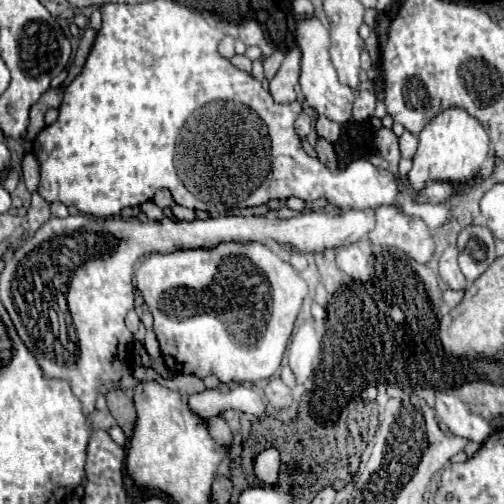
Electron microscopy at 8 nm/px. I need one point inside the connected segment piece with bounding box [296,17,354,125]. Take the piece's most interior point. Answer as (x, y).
(320, 86)

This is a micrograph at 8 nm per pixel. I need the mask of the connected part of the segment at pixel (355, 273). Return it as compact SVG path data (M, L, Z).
M352 243L348 247L340 247L336 251L338 251L336 263L350 280L366 283L366 281L370 281L374 277L370 255L358 243Z

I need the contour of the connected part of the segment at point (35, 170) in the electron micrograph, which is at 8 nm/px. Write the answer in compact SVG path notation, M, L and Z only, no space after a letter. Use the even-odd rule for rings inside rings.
M28 153L22 161L22 171L24 171L24 183L26 189L32 193L38 189L38 181L40 181L40 165L36 161L36 157L32 153Z

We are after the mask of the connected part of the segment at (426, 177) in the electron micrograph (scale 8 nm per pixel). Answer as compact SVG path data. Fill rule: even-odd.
M460 109L442 111L432 123L428 123L428 127L424 127L418 139L418 151L412 157L412 169L408 171L408 183L412 193L422 191L428 181L442 181L452 185L470 183L480 173L482 163L486 161L490 151L484 125Z

